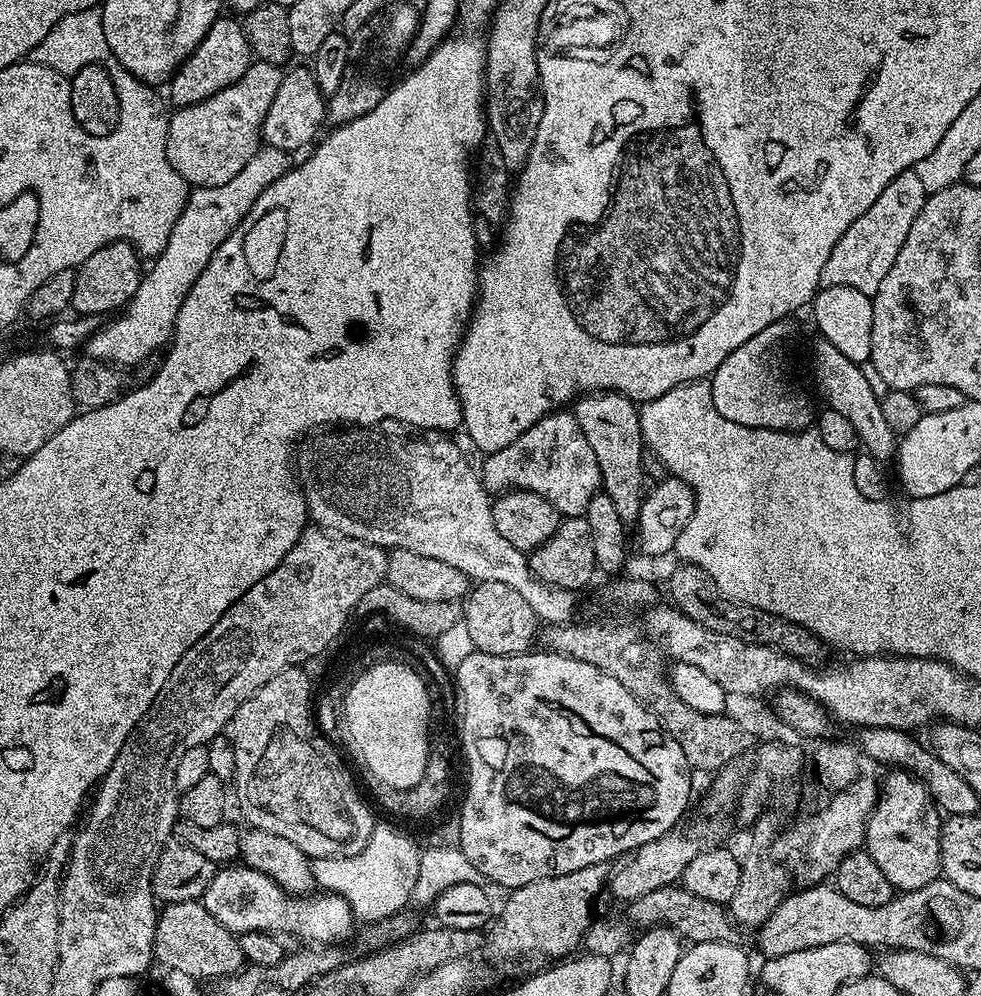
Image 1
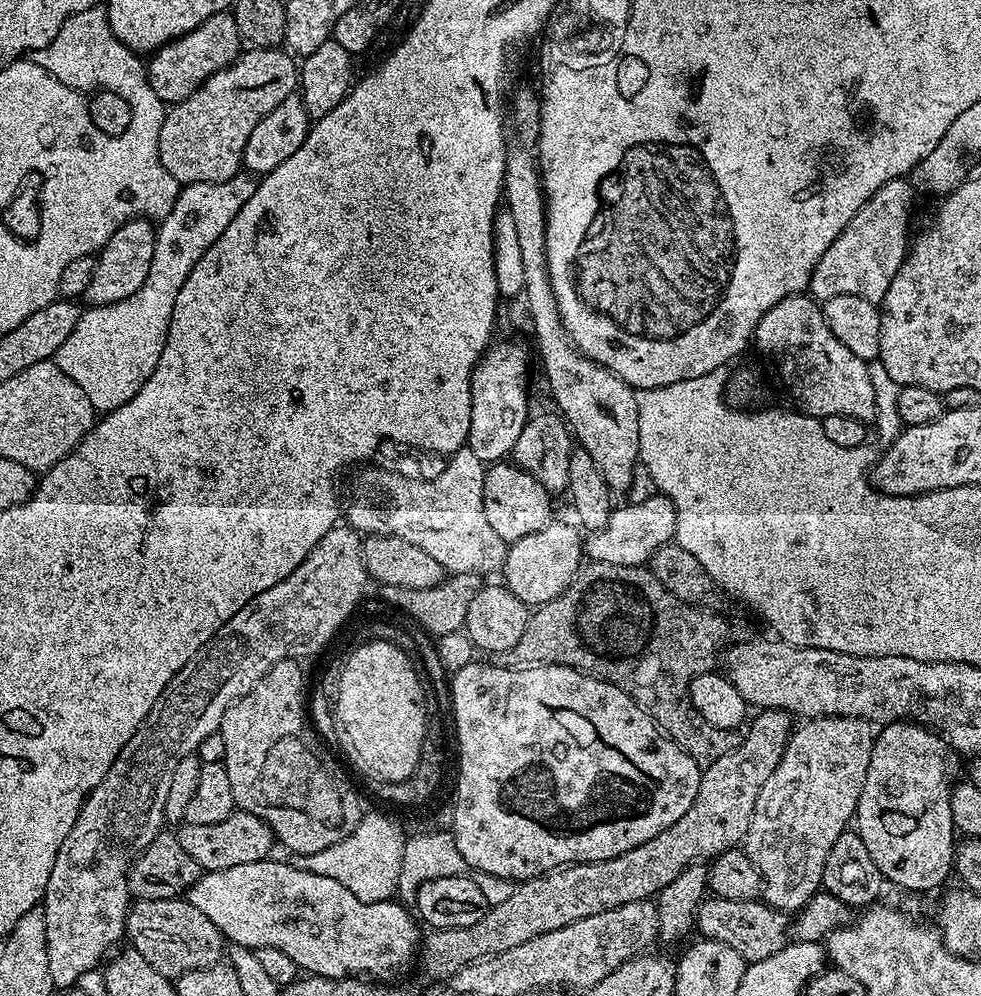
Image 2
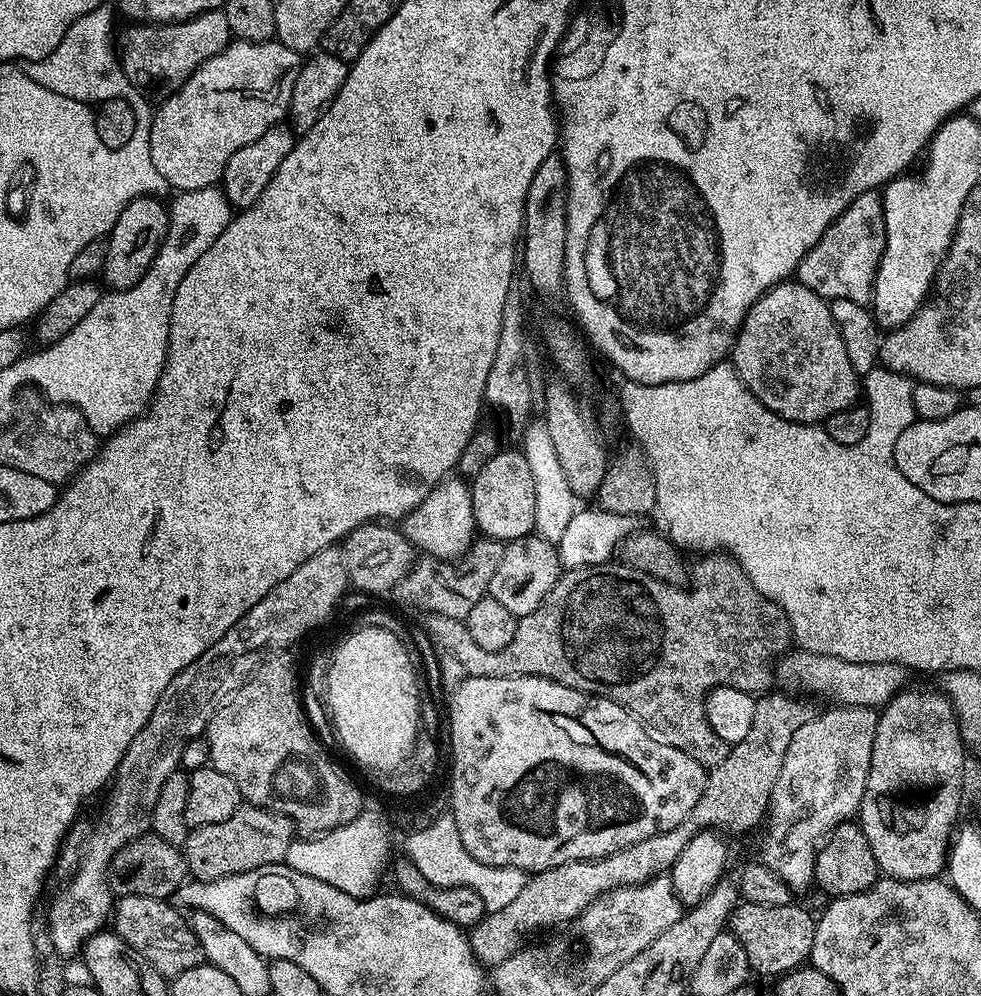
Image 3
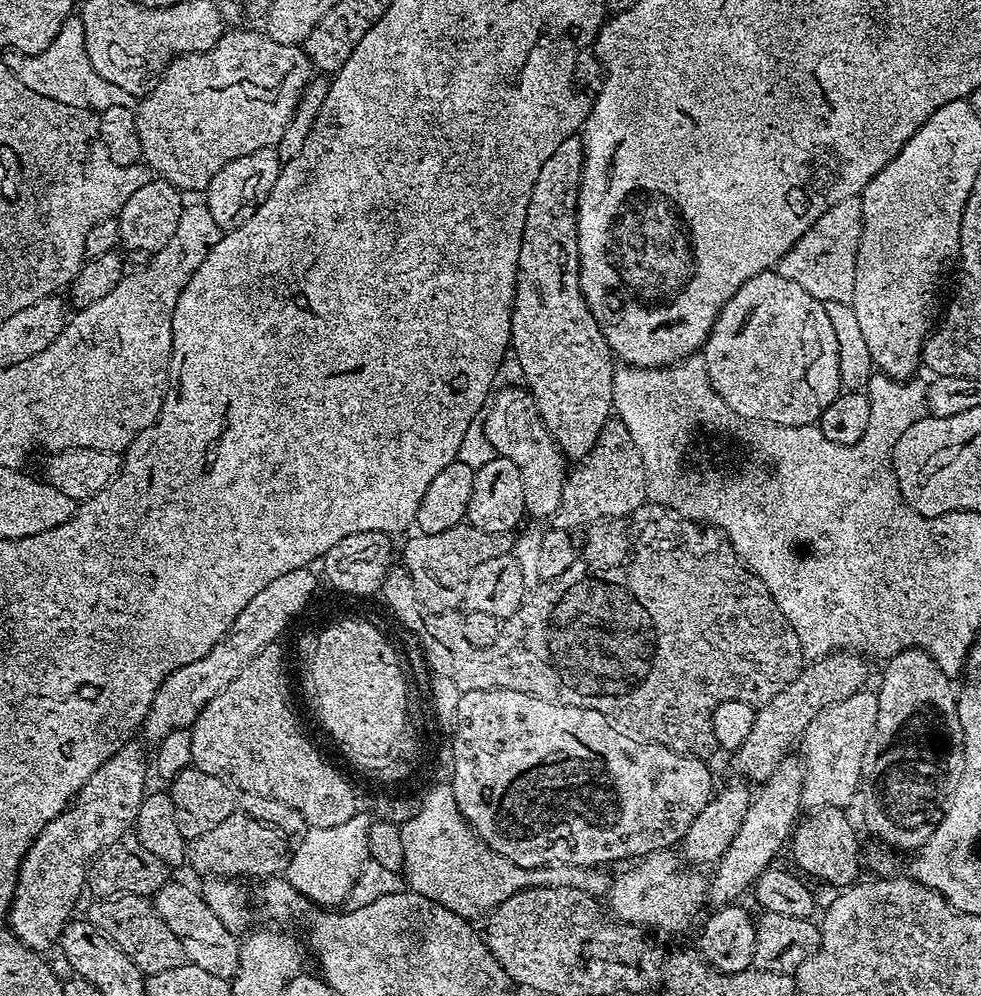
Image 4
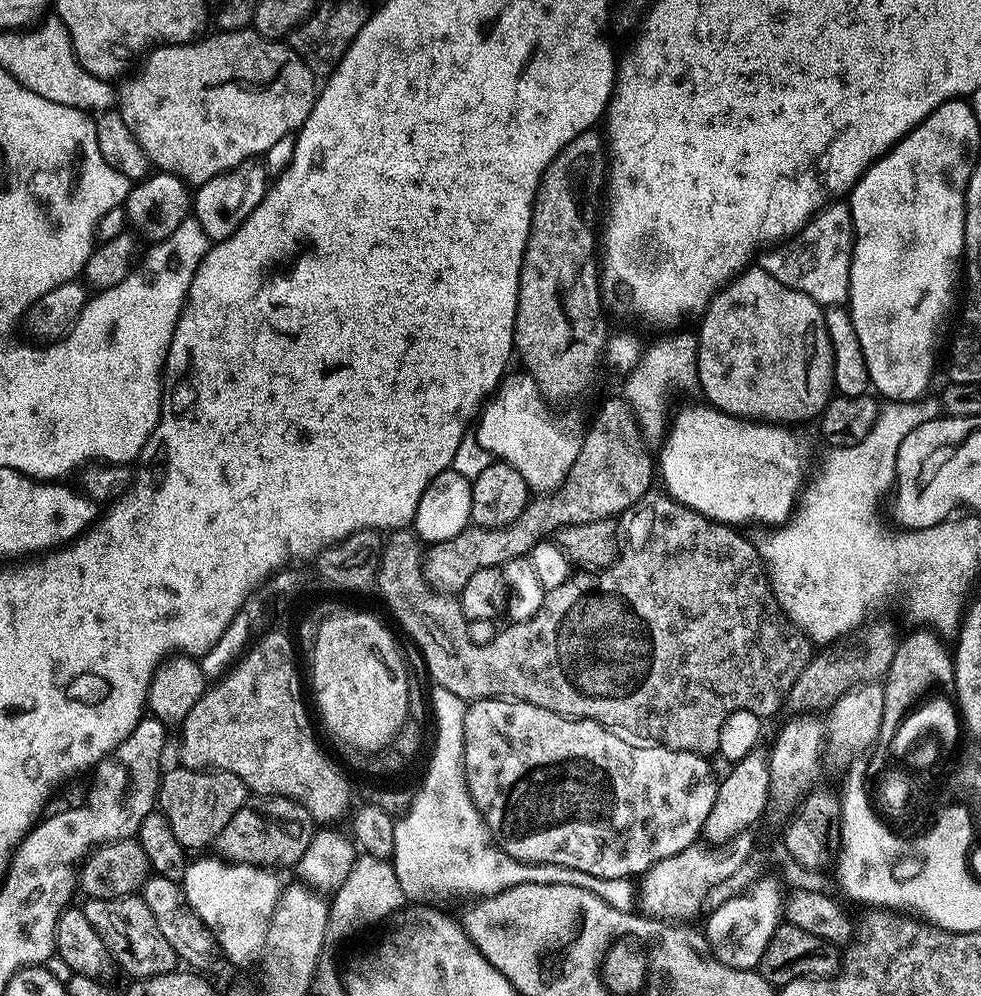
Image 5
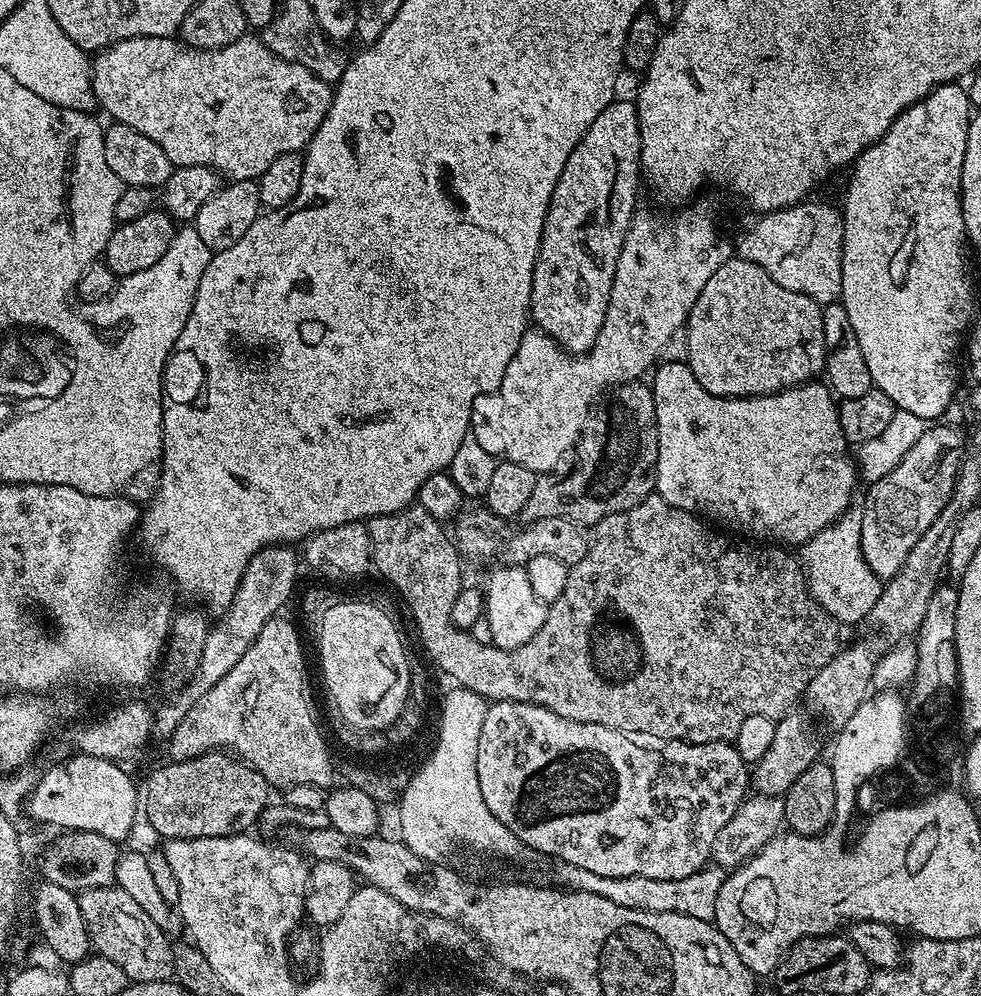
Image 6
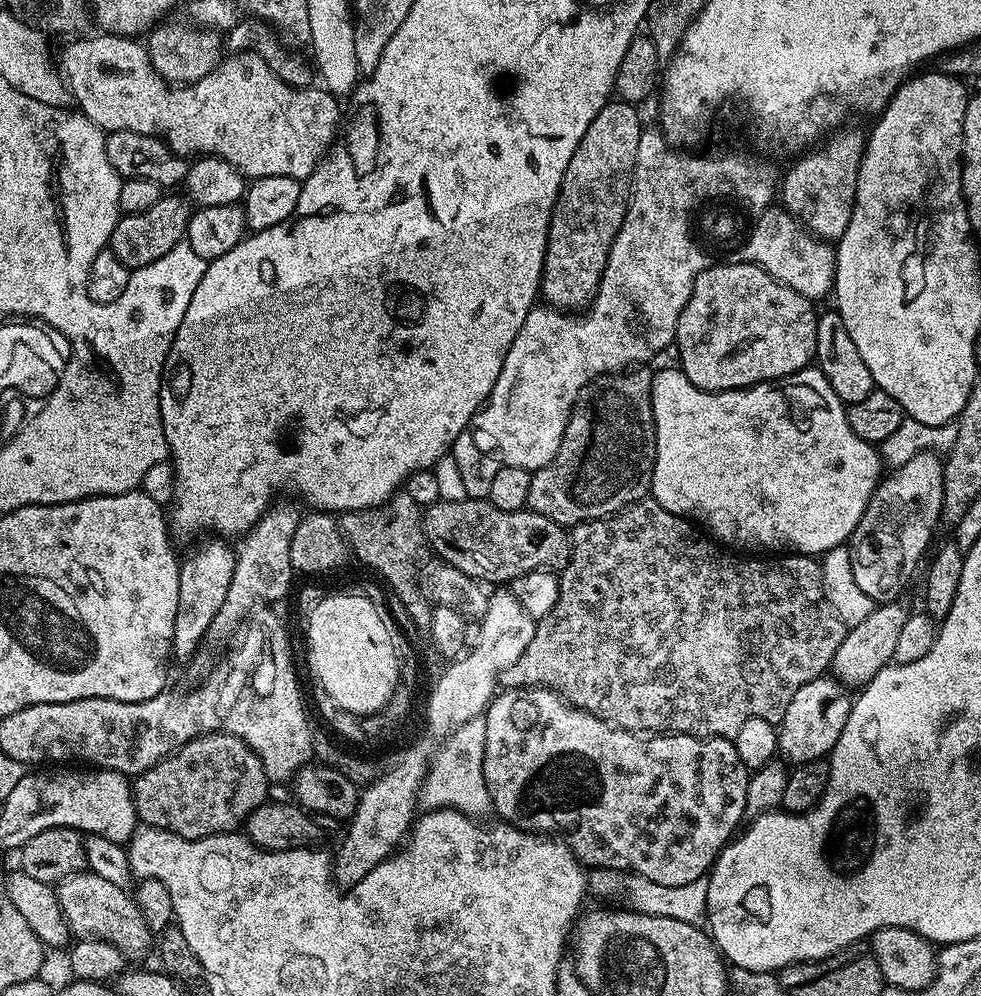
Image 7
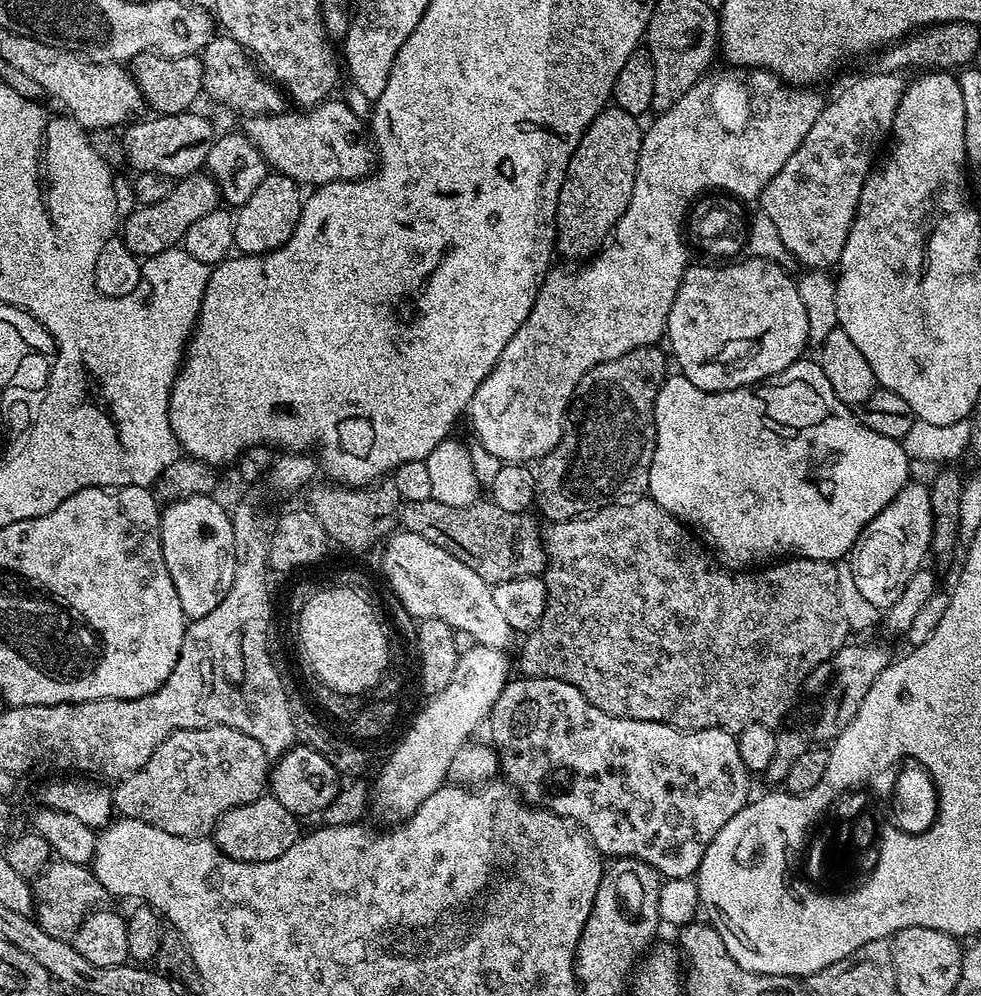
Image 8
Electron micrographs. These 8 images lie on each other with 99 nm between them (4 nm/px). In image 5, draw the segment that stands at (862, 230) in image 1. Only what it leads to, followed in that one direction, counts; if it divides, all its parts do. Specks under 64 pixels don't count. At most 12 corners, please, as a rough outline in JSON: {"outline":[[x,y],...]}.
{"outline":[[820,209],[758,267],[821,306],[850,290],[852,215]]}

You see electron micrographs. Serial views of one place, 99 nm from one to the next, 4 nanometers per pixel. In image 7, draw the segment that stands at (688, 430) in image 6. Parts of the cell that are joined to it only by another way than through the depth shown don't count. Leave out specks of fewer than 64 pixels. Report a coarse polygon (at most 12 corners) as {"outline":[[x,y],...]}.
{"outline":[[815,366],[652,378],[651,499],[724,546],[851,541],[877,445]]}

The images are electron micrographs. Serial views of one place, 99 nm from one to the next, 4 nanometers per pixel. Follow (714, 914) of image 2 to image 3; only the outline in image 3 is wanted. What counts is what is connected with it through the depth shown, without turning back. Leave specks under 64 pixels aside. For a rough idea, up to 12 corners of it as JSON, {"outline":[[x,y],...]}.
{"outline":[[740,902],[726,924],[753,973],[779,978],[812,956],[798,904]]}

